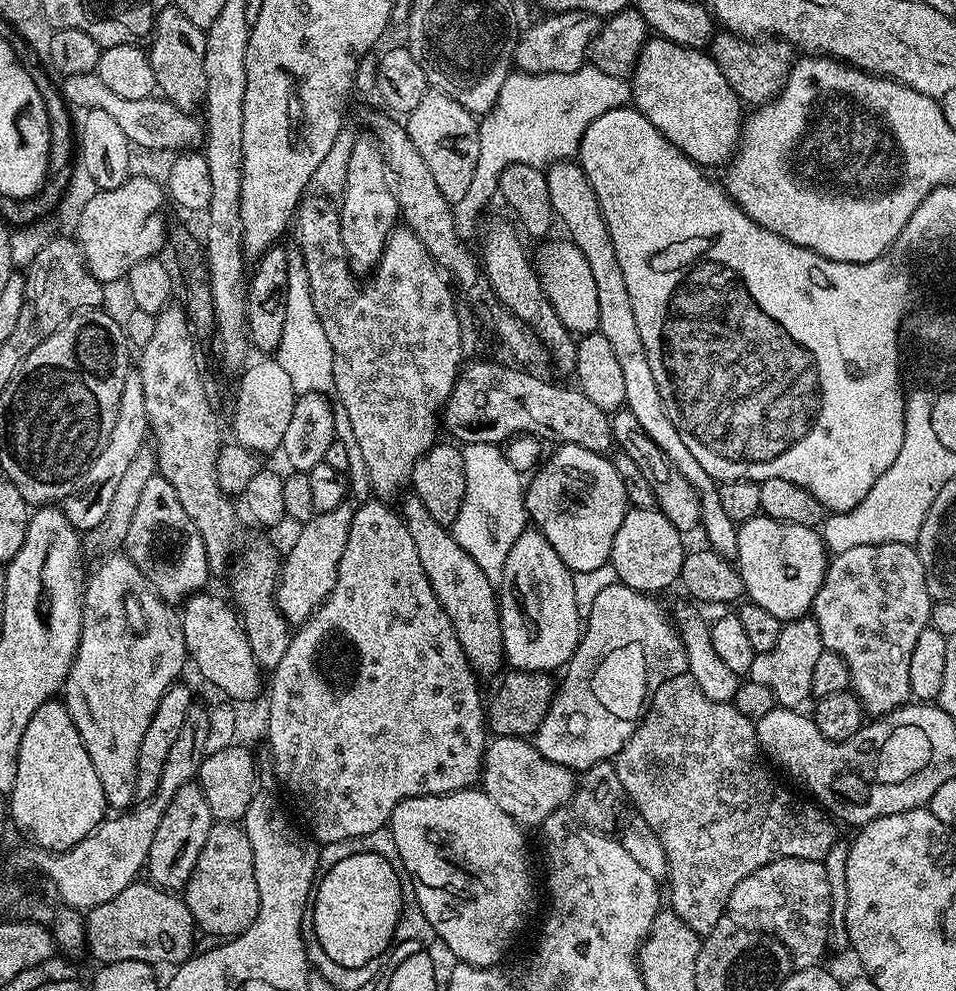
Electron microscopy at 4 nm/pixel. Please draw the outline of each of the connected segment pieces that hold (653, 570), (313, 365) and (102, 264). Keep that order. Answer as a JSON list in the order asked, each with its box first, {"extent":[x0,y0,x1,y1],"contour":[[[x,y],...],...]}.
[{"extent":[610,507,686,594],"contour":[[[629,507],[622,518],[622,526],[618,526],[618,534],[614,534],[614,542],[612,543],[610,563],[616,571],[617,581],[630,586],[634,590],[649,594],[660,594],[656,592],[670,587],[671,584],[675,585],[680,579],[680,571],[684,561],[686,551],[684,540],[685,537],[661,514],[659,508]]]},{"extent":[274,250,334,394],"contour":[[[299,250],[288,253],[288,285],[286,286],[286,322],[282,322],[282,342],[276,347],[274,358],[286,370],[290,382],[297,394],[305,392],[331,393],[334,388],[334,354],[330,346],[330,338],[326,338],[326,330],[314,310],[314,298],[310,294],[310,274],[306,274],[304,259]]]},{"extent":[74,174,166,286],"contour":[[[136,174],[129,175],[128,179],[125,180],[122,186],[118,186],[117,188],[106,188],[103,190],[99,190],[96,194],[94,194],[94,198],[90,200],[90,202],[86,203],[85,208],[81,212],[79,225],[74,233],[74,239],[77,244],[80,246],[80,253],[84,256],[84,263],[87,264],[88,269],[94,274],[94,278],[99,280],[101,284],[105,286],[111,286],[115,280],[123,281],[125,277],[127,277],[128,271],[130,270],[130,266],[134,266],[134,262],[142,262],[146,258],[150,258],[151,256],[159,257],[160,247],[165,247],[166,244],[166,232],[164,236],[164,196],[166,200],[166,192],[156,180],[151,180],[148,176],[136,176]]]}]

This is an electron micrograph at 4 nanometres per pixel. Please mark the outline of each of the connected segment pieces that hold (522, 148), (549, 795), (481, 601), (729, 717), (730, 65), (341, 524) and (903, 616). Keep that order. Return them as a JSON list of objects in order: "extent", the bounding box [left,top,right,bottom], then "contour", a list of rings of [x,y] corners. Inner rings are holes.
[{"extent":[452,66,630,238],"contour":[[[585,66],[576,72],[570,74],[558,74],[557,72],[522,72],[519,70],[513,71],[506,78],[506,82],[502,86],[502,90],[496,99],[496,105],[492,107],[491,112],[487,113],[480,120],[480,141],[478,142],[478,166],[474,166],[474,179],[471,180],[469,188],[466,190],[465,196],[459,202],[452,205],[452,213],[454,214],[454,222],[456,223],[456,235],[468,238],[472,231],[476,228],[476,219],[480,216],[480,210],[487,204],[488,199],[493,195],[497,195],[500,187],[500,175],[502,170],[506,170],[506,166],[510,164],[529,164],[532,168],[543,169],[545,166],[565,158],[572,158],[577,155],[580,140],[586,134],[586,130],[590,126],[590,122],[594,122],[598,118],[602,118],[602,114],[606,114],[615,108],[623,108],[630,100],[630,84],[627,79],[619,80],[610,74],[602,74],[602,70]]]},{"extent":[482,736,577,826],"contour":[[[498,736],[484,752],[482,790],[521,826],[543,824],[550,813],[561,811],[571,801],[577,787],[577,773],[558,762],[550,762],[531,739]]]},{"extent":[398,494,505,673],"contour":[[[408,494],[408,497],[398,504],[398,511],[404,518],[406,530],[410,530],[410,538],[414,538],[422,570],[426,570],[426,578],[438,602],[446,610],[454,626],[454,634],[458,634],[458,642],[462,642],[466,658],[477,673],[498,671],[505,659],[500,605],[493,581],[488,580],[486,574],[482,574],[478,562],[474,562],[474,558],[470,558],[470,554],[466,554],[466,550],[458,546],[451,531],[445,525],[434,522],[430,510],[422,506],[415,494]]]},{"extent":[614,674,838,934],"contour":[[[689,674],[670,678],[662,686],[658,686],[644,715],[640,717],[634,734],[630,734],[623,750],[614,758],[618,782],[622,782],[625,797],[630,801],[631,807],[632,804],[636,807],[635,811],[648,823],[650,830],[654,830],[658,842],[662,842],[662,850],[668,859],[666,880],[667,883],[672,883],[672,889],[669,892],[667,889],[666,892],[667,899],[668,896],[672,899],[670,911],[678,918],[682,918],[682,922],[686,922],[686,926],[690,926],[690,930],[694,930],[698,934],[707,934],[710,930],[714,930],[714,926],[718,926],[718,922],[726,914],[726,905],[734,886],[738,886],[738,882],[742,882],[742,878],[754,874],[754,870],[766,866],[771,860],[819,860],[823,862],[826,854],[838,842],[835,828],[837,825],[834,823],[833,817],[811,799],[792,800],[791,794],[768,773],[769,765],[761,759],[762,753],[756,737],[756,725],[753,717],[750,718],[746,713],[739,712],[735,706],[736,704],[732,702],[724,703],[706,698],[706,694],[699,688],[698,682]]]},{"extent":[710,30,793,106],"contour":[[[720,30],[710,41],[710,55],[722,70],[726,82],[748,106],[759,106],[775,97],[780,91],[793,63],[793,49],[787,43],[776,38],[768,38],[763,42],[753,42],[751,39],[734,36],[727,30]]]},{"extent":[276,502,356,626],"contour":[[[345,502],[334,506],[332,512],[318,512],[299,525],[300,533],[292,544],[288,556],[283,557],[280,583],[276,585],[276,605],[288,619],[289,625],[299,626],[324,603],[338,578],[338,566],[342,562],[342,550],[346,550],[346,538],[350,538],[350,526],[356,508]]]},{"extent":[811,542,933,717],"contour":[[[898,542],[863,544],[862,546],[854,546],[854,550],[837,552],[829,559],[824,581],[818,590],[816,601],[812,603],[811,615],[814,617],[818,630],[822,634],[825,649],[838,654],[838,658],[842,658],[842,662],[846,662],[848,673],[850,674],[850,690],[856,695],[858,702],[863,706],[865,713],[869,717],[882,717],[887,712],[892,712],[896,708],[901,708],[902,705],[909,703],[912,696],[912,691],[910,690],[910,653],[914,651],[914,642],[918,642],[918,634],[922,634],[922,630],[929,627],[928,619],[932,613],[933,603],[932,595],[926,590],[926,570],[922,566],[922,558],[911,544],[899,544]]]}]

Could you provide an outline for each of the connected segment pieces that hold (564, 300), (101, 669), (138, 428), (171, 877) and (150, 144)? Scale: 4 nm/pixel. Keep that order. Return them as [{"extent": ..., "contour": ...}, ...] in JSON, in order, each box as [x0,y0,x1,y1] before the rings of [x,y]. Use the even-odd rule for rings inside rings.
[{"extent":[534,239,599,334],"contour":[[[549,239],[534,252],[534,267],[540,278],[544,293],[550,298],[558,318],[573,334],[587,334],[599,329],[598,294],[594,290],[594,274],[590,274],[590,262],[582,254],[582,250],[571,239]]]},{"extent":[62,556,190,810],"contour":[[[105,556],[108,557],[104,565],[86,580],[82,592],[82,634],[68,677],[64,679],[62,703],[72,715],[74,726],[86,746],[86,754],[90,754],[90,762],[94,762],[94,770],[98,770],[98,782],[102,782],[102,794],[109,809],[124,810],[134,800],[138,746],[142,746],[142,738],[146,738],[146,729],[150,727],[150,718],[154,718],[154,710],[158,710],[158,702],[162,702],[162,694],[166,694],[168,687],[177,683],[185,671],[180,656],[188,660],[190,653],[184,641],[181,613],[177,609],[175,612],[172,609],[175,607],[157,596],[155,591],[148,592],[148,588],[144,588],[144,580],[140,580],[143,574],[129,556]],[[128,608],[140,608],[140,620],[135,620]]]},{"extent":[62,374,150,534],"contour":[[[130,374],[126,378],[126,386],[122,386],[122,402],[118,406],[118,418],[114,422],[114,430],[110,430],[110,438],[97,451],[90,461],[85,482],[81,488],[73,487],[62,501],[62,511],[81,534],[91,533],[106,518],[106,510],[110,510],[110,501],[114,499],[114,490],[118,487],[122,474],[130,462],[134,462],[134,454],[149,439],[150,429],[146,418],[146,398],[142,395],[142,382],[139,375]]]},{"extent":[146,783,213,890],"contour":[[[199,783],[183,784],[170,798],[170,806],[166,806],[166,814],[162,814],[162,822],[158,822],[158,830],[154,830],[154,842],[150,842],[150,854],[146,865],[146,876],[156,887],[165,890],[180,890],[188,883],[190,874],[206,844],[206,834],[210,834],[213,826],[212,811],[202,794]]]},{"extent":[62,72,202,150],"contour":[[[95,72],[86,74],[74,74],[73,76],[63,77],[62,91],[64,99],[68,101],[73,109],[87,110],[94,108],[96,110],[106,110],[114,122],[118,122],[118,127],[122,134],[126,134],[129,145],[140,148],[180,148],[176,150],[188,150],[193,147],[192,144],[201,139],[202,124],[199,119],[196,120],[191,111],[174,106],[169,100],[153,94],[146,98],[122,98],[119,94],[114,94],[106,82],[97,76]]]}]

